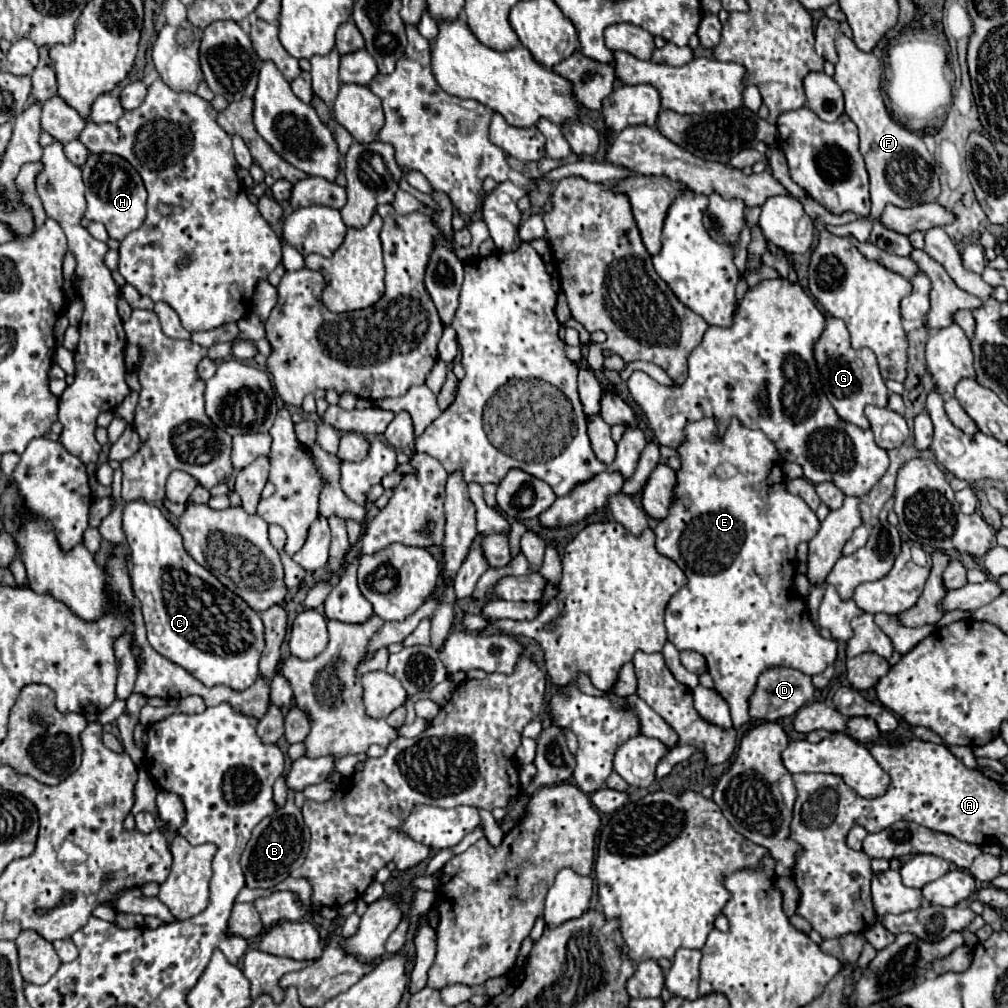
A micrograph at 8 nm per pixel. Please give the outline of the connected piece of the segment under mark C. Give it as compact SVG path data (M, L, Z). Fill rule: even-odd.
M141 499L123 507L123 531L131 549L131 581L133 593L141 601L141 611L147 627L147 639L151 647L181 665L205 687L227 685L235 691L243 691L259 677L259 657L265 647L263 621L239 595L229 591L211 571L201 567L183 547L179 531L165 519L161 509Z

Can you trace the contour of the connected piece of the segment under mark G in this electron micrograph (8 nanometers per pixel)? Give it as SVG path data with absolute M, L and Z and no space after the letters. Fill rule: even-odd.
M825 317L825 329L819 341L815 343L813 357L823 379L823 391L831 401L831 405L835 407L837 415L849 423L855 423L861 429L869 429L869 421L863 413L865 405L871 403L877 407L885 407L889 397L889 389L885 387L885 381L879 373L873 351L853 349L845 323L837 317Z

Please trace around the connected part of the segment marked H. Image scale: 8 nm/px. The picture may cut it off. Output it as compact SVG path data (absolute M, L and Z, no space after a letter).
M89 155L85 165L81 167L85 181L85 199L87 211L85 217L89 221L103 223L109 237L123 241L131 231L137 231L145 219L145 187L139 173L119 155Z

